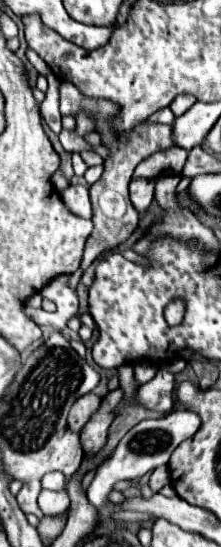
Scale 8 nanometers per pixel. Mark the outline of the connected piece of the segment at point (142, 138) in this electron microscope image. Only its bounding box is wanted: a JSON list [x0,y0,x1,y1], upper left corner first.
[60,81,174,269]

